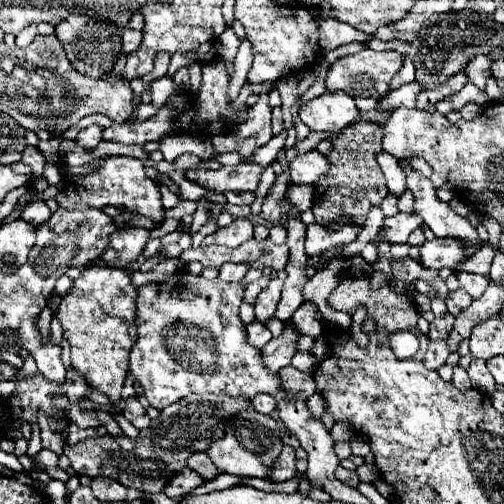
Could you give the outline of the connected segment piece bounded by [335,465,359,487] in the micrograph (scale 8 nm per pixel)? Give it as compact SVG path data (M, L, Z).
M341 465L336 469L335 475L337 479L344 483L349 483L351 487L357 487L357 483L359 483L359 478L355 471L350 471L343 468Z

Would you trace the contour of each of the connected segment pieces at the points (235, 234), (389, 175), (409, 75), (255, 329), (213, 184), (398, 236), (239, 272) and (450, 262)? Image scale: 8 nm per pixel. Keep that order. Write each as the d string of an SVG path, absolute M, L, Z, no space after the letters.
M235 219L229 227L217 229L213 235L209 235L203 243L217 243L217 245L227 245L227 247L239 247L245 241L253 239L253 223L249 219Z
M381 151L381 153L377 155L377 163L383 167L383 175L385 175L385 179L387 179L387 189L399 197L399 195L405 191L405 173L403 173L403 169L399 167L397 159L391 157L389 153L383 153L383 151Z
M403 55L403 67L393 75L393 81L391 81L391 89L397 89L405 83L411 83L415 79L415 65L413 65L413 59L409 55Z
M253 321L247 329L247 343L255 349L263 349L263 345L267 345L267 341L271 341L271 331L265 325Z
M239 163L235 167L221 167L219 171L193 171L187 179L201 187L225 193L225 191L255 191L265 167L257 163Z
M415 211L413 213L397 213L393 217L387 217L385 219L387 241L389 243L407 243L407 237L421 225L423 225L423 221Z
M223 263L221 265L221 271L219 271L219 277L223 279L223 281L237 281L237 279L241 279L244 277L249 269L258 268L263 269L259 263Z
M453 237L425 241L419 251L423 267L429 269L449 267L455 271L455 267L459 267L467 259L467 249L463 249L463 245L459 245L459 241L455 241Z

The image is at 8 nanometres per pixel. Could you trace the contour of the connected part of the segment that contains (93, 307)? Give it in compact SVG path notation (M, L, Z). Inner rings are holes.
M95 265L73 281L73 289L61 297L57 309L65 339L71 343L71 367L83 373L91 387L103 391L111 403L121 401L129 363L127 355L137 339L135 297L137 287L123 269Z

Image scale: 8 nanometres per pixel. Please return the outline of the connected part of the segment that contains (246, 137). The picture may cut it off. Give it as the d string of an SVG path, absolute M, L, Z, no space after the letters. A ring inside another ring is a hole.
M261 93L247 115L247 121L237 129L231 129L231 133L227 131L225 135L213 137L211 143L215 145L215 151L237 151L243 161L249 161L271 137L271 109L267 105L267 93Z

